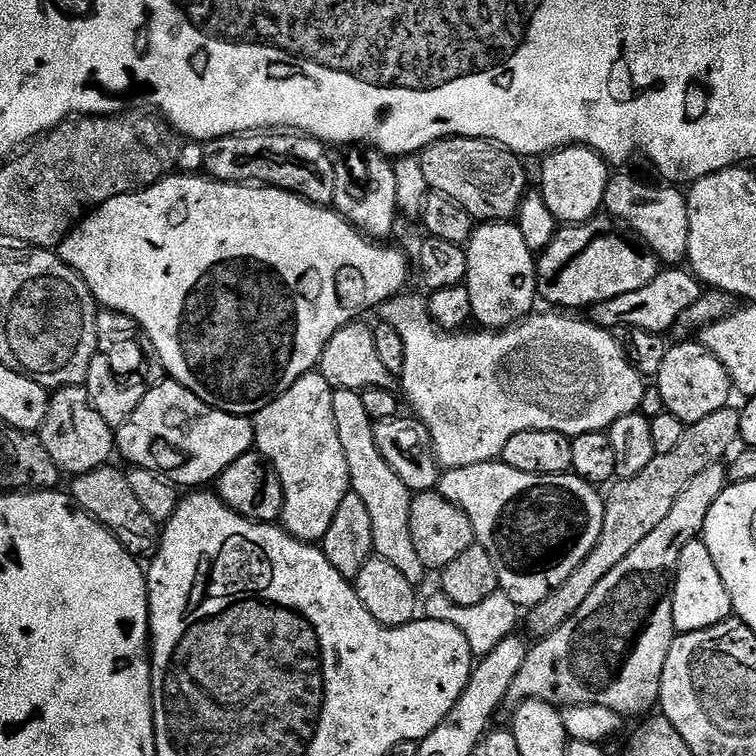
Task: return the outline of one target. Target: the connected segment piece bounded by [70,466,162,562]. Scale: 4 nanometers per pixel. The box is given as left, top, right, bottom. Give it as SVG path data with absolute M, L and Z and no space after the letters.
M105 466L98 470L90 470L86 474L75 477L71 481L70 495L81 510L92 515L103 528L113 532L120 545L131 556L144 562L151 561L160 549L161 525L156 524L154 518L150 518L150 514L146 514L145 508L138 503L134 490L130 490L127 475L112 467Z

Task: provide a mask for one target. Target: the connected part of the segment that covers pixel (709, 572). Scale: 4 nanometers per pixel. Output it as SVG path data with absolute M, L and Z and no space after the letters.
M703 539L692 540L686 550L682 550L676 567L676 583L672 585L672 601L674 626L680 634L701 632L725 623L733 615L732 599L726 590L726 582L722 582L722 574L718 574L718 566L714 566L714 558L710 558L710 550L706 550Z

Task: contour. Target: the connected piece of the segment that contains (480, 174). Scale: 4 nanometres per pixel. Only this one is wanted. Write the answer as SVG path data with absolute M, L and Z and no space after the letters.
M454 136L431 144L419 153L418 159L429 189L435 195L450 198L476 222L511 221L529 191L525 161L491 140Z

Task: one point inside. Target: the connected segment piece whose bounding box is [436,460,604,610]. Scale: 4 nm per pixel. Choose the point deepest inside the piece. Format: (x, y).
(539, 529)

